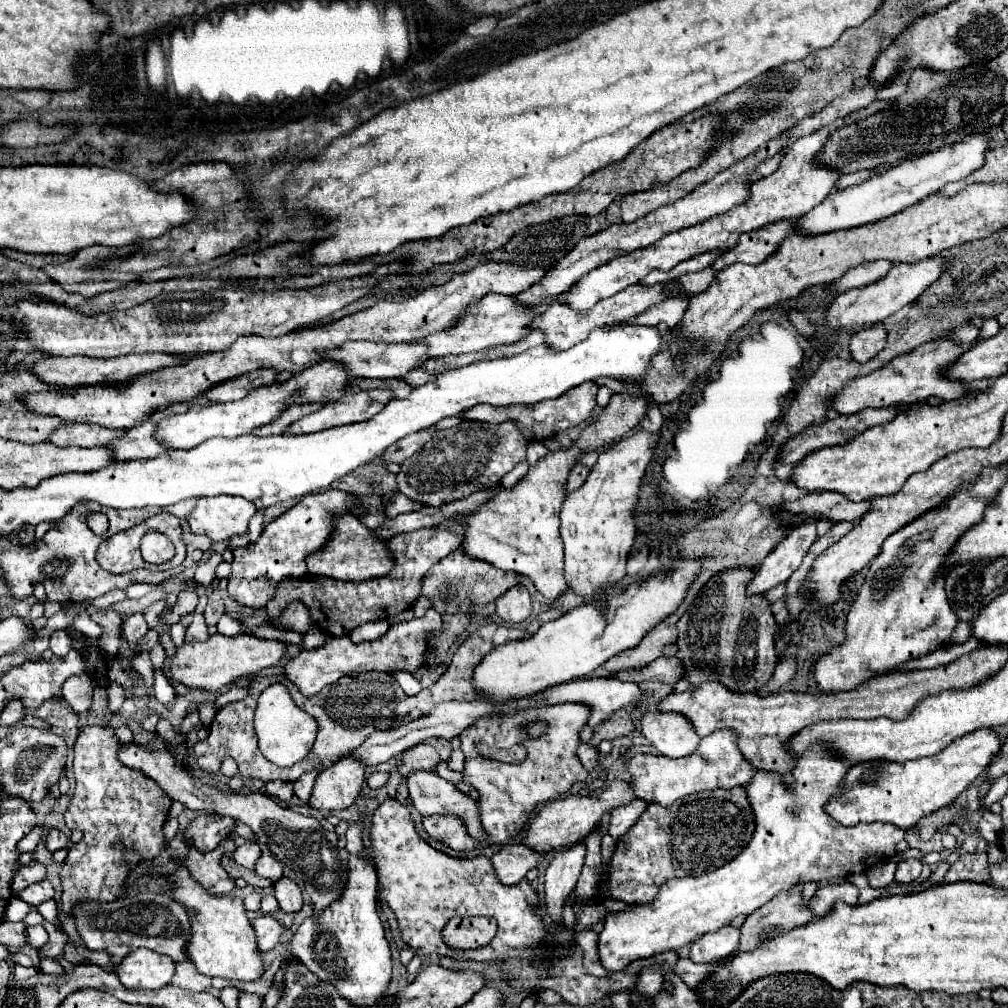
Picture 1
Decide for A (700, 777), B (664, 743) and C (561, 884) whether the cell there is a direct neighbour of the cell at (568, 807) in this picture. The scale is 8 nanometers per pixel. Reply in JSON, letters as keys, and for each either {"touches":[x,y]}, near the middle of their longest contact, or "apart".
{"A":{"touches":[634,791]},"B":"apart","C":{"touches":[570,846]}}

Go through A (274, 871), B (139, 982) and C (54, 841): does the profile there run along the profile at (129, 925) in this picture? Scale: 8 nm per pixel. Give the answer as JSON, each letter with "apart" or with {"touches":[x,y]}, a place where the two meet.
{"A":"apart","B":{"touches":[151,950]},"C":"apart"}

